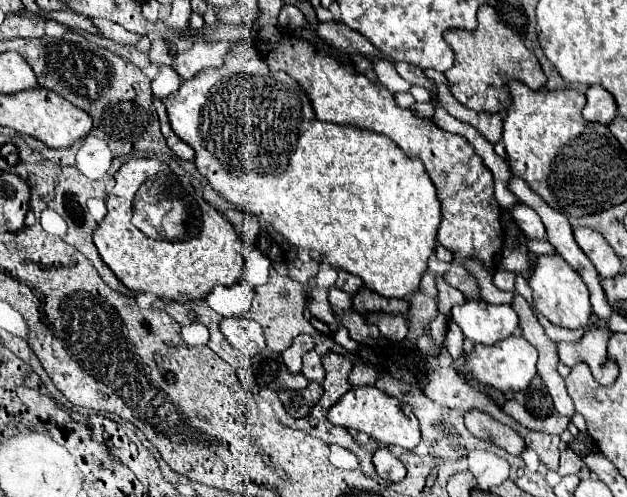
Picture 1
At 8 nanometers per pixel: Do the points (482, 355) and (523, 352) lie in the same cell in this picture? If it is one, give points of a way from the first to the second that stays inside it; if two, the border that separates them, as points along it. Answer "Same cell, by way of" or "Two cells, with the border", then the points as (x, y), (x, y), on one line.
Same cell, by way of (490, 361), (507, 354)

